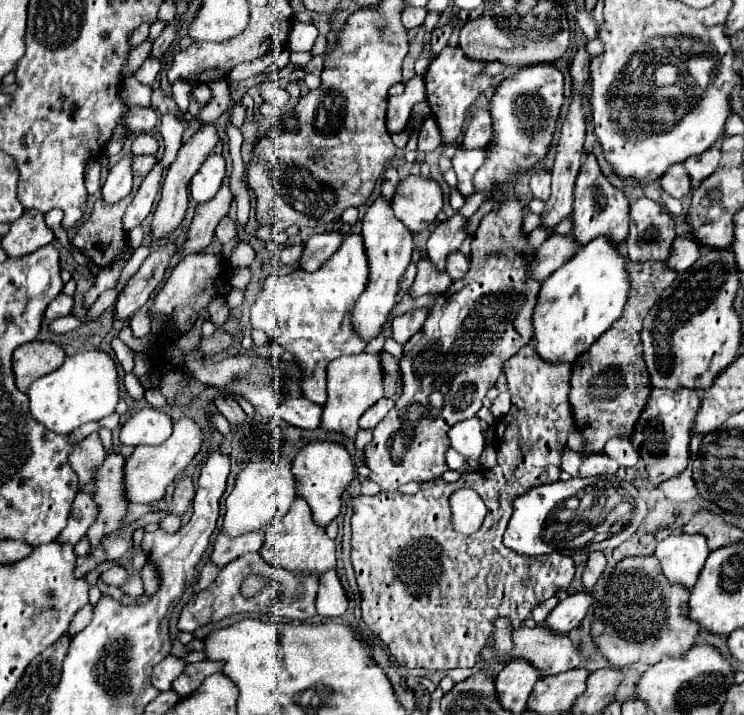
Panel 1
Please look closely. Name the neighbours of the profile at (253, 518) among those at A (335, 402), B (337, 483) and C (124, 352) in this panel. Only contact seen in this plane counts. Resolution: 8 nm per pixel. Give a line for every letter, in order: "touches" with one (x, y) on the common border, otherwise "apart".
A: apart
B: touches (293, 479)
C: apart

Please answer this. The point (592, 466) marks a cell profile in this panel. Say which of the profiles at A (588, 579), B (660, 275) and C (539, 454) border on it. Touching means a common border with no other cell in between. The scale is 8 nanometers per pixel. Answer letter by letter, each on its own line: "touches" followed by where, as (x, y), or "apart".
A: apart
B: touches (592, 453)
C: apart

